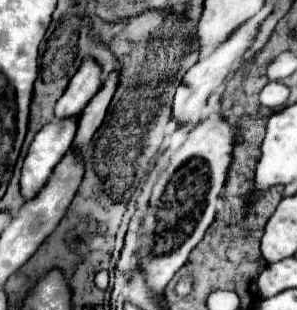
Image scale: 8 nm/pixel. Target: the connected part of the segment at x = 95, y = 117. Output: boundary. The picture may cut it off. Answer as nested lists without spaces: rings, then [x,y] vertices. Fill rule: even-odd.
[[[111,72],[109,78],[103,82],[101,90],[93,96],[93,100],[83,110],[83,114],[79,118],[79,126],[77,126],[77,134],[75,134],[71,150],[75,150],[75,152],[83,150],[87,146],[87,142],[91,140],[91,136],[95,134],[95,130],[101,126],[101,122],[105,118],[105,112],[107,112],[107,106],[109,106],[113,94],[115,94],[117,78],[119,78],[119,72]]]

